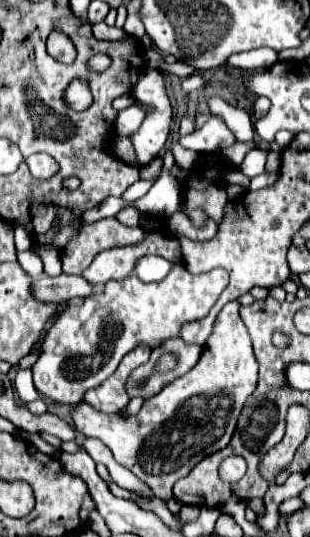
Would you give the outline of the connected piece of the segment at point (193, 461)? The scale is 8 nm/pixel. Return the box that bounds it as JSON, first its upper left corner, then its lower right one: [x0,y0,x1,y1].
[72,300,258,502]

